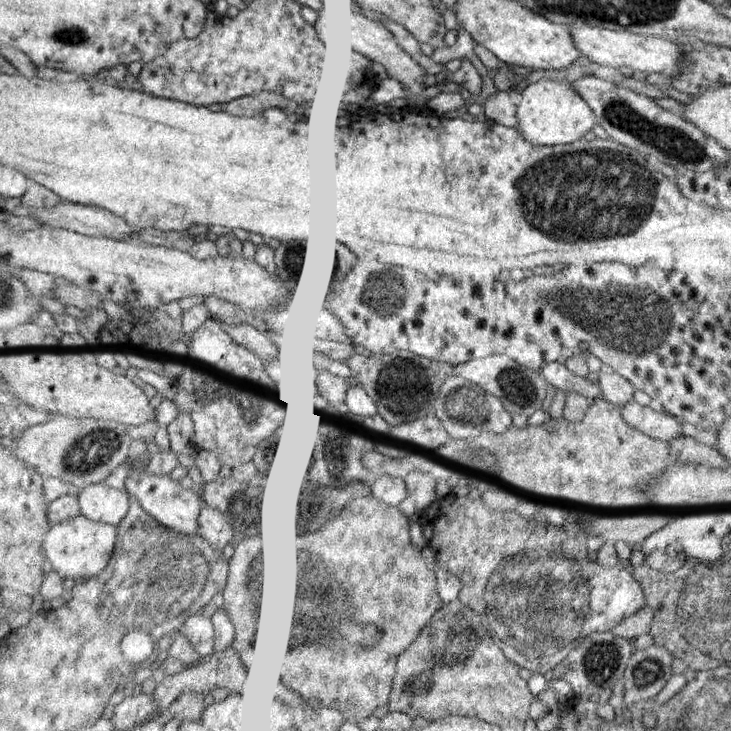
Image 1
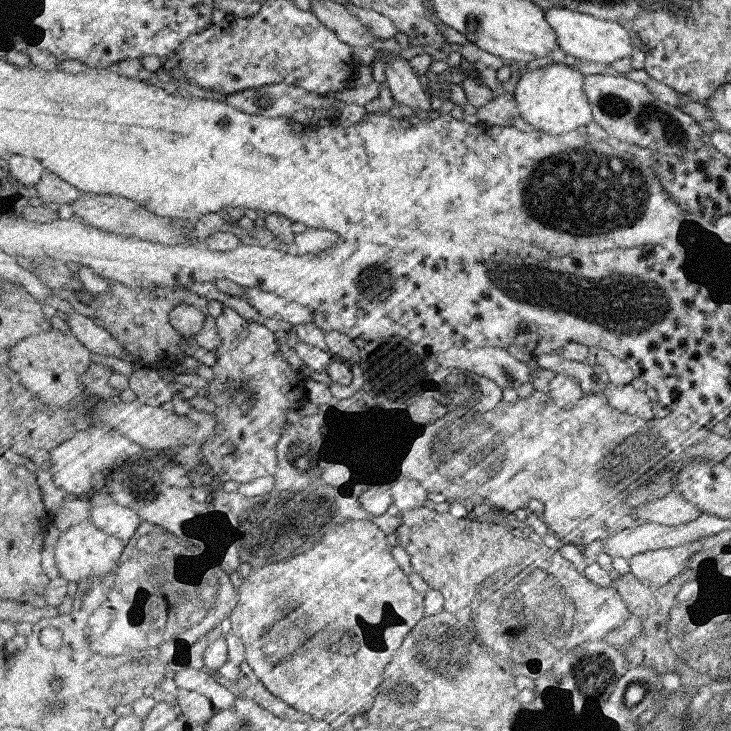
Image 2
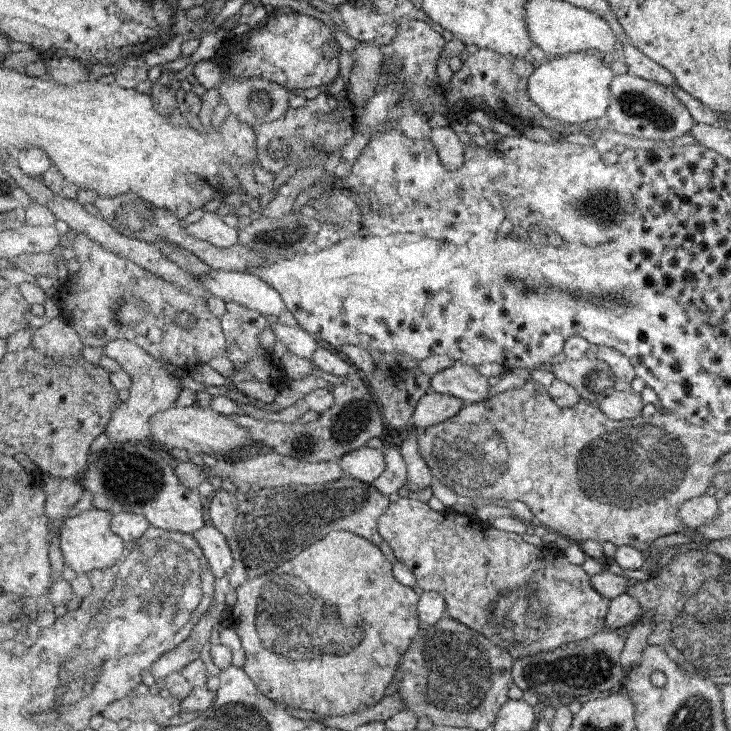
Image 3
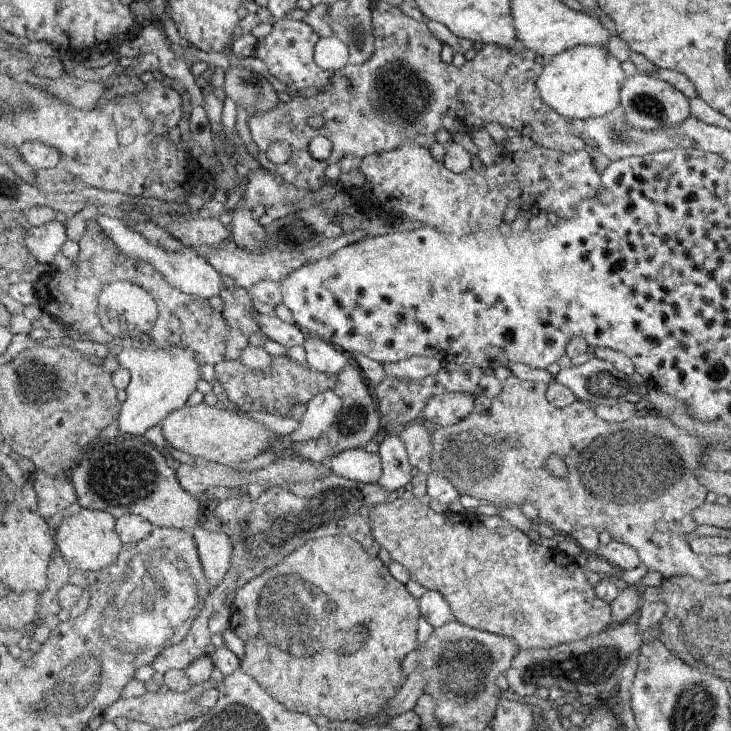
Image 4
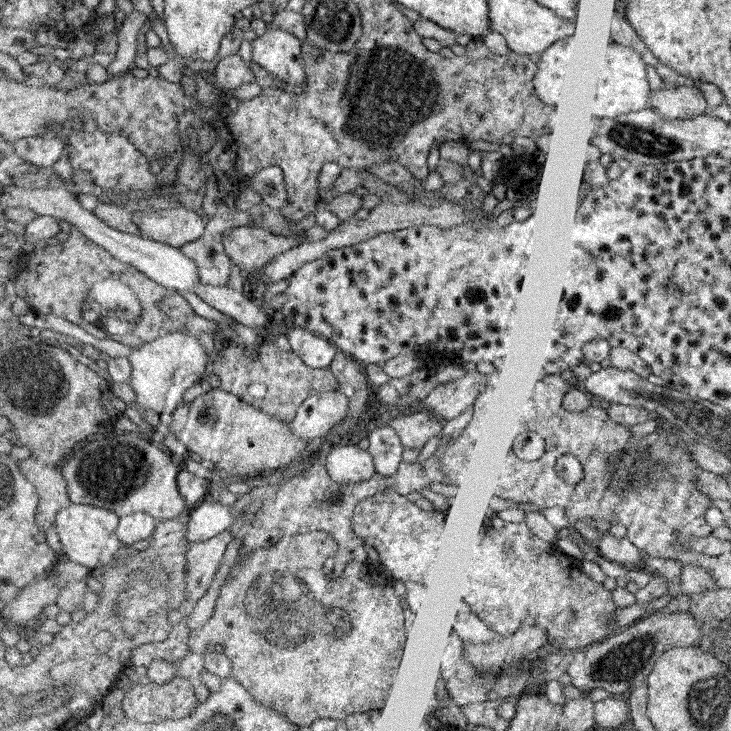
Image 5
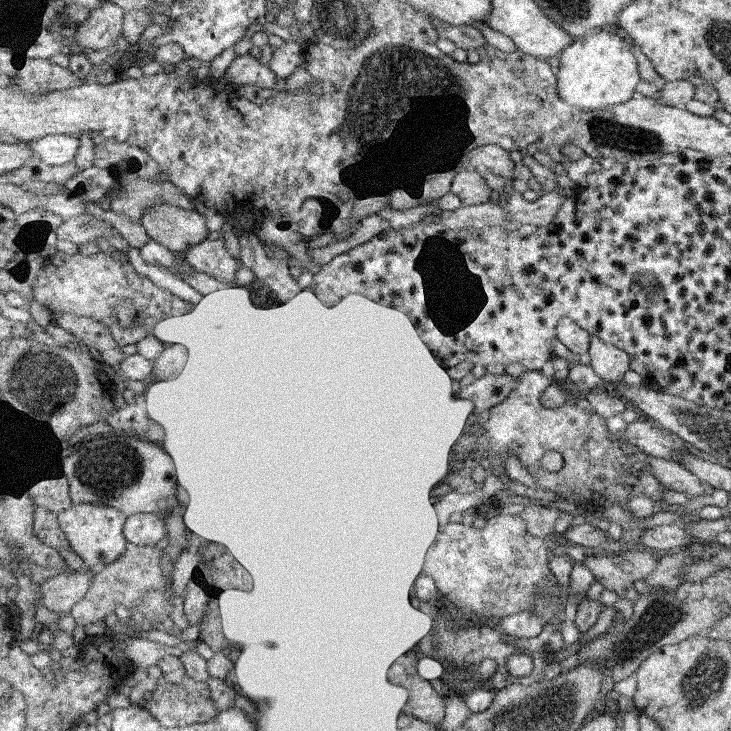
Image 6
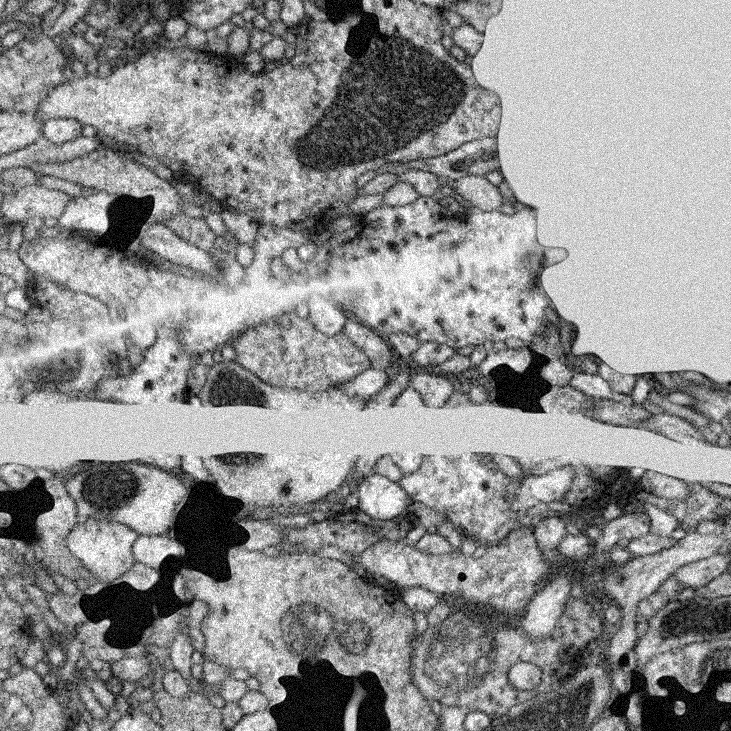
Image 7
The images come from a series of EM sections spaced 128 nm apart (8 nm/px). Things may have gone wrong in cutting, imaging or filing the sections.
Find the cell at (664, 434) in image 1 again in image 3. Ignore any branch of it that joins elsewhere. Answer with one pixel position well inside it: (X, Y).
(622, 406)

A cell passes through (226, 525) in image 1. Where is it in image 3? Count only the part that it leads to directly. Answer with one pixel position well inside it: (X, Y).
(220, 557)

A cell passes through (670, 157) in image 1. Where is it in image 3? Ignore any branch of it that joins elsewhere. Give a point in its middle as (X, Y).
(640, 109)

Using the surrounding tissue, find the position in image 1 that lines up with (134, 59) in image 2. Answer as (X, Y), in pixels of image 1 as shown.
(121, 67)

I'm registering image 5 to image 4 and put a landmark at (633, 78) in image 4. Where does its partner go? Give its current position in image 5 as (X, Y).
(649, 82)

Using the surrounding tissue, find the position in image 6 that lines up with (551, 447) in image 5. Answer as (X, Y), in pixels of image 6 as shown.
(535, 443)

